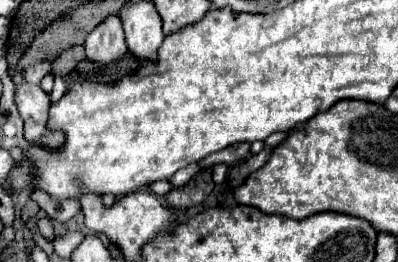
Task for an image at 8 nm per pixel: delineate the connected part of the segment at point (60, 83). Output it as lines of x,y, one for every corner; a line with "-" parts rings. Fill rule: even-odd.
54,76
54,86
50,93
51,102
59,101
68,89
68,79
62,76

